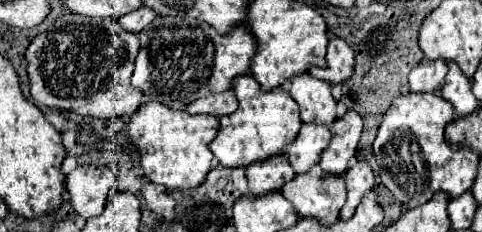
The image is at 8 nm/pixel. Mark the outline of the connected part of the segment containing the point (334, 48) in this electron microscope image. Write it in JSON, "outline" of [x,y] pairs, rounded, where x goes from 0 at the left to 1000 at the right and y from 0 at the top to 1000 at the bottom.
{"outline":[[[693,159],[680,185],[680,237],[676,237],[676,280],[660,289],[647,280],[643,315],[651,332],[664,332],[680,358],[710,358],[730,323],[730,289],[734,289],[734,220],[730,203],[705,168]]]}

